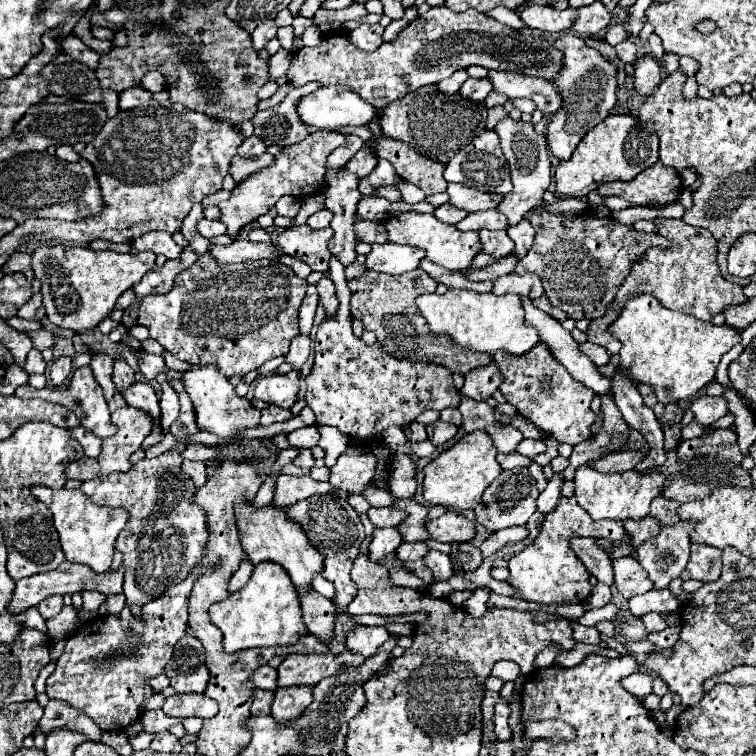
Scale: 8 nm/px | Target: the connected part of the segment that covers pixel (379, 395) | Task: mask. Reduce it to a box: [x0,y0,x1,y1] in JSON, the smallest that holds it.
[305,260,461,444]

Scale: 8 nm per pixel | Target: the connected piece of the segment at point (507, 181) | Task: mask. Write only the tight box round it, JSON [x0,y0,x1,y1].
[445,130,511,194]

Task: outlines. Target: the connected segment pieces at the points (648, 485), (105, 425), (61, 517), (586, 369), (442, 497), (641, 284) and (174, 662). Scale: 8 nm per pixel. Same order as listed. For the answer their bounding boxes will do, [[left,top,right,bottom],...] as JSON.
[[575,464,665,520],[15,366,117,438],[47,488,129,572],[523,298,613,396],[423,430,501,512],[586,220,747,357],[163,634,209,694]]

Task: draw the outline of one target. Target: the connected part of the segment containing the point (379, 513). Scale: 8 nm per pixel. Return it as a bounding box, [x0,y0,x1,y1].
[369,508,407,528]

